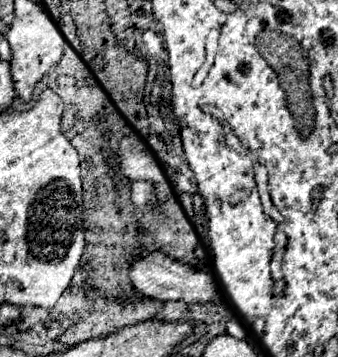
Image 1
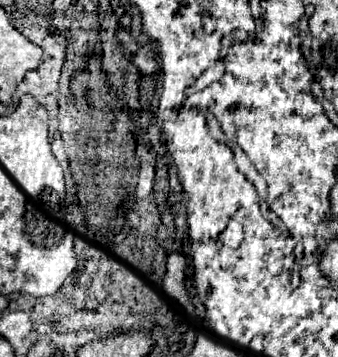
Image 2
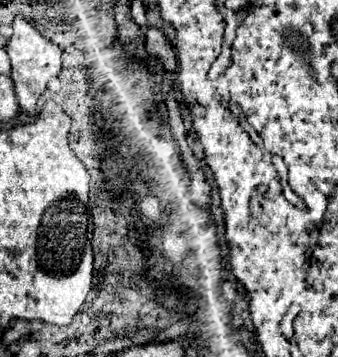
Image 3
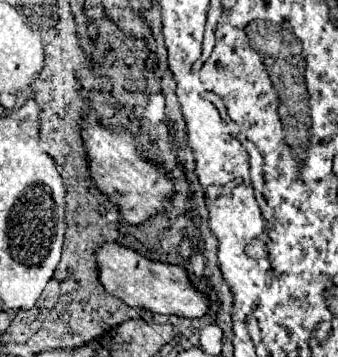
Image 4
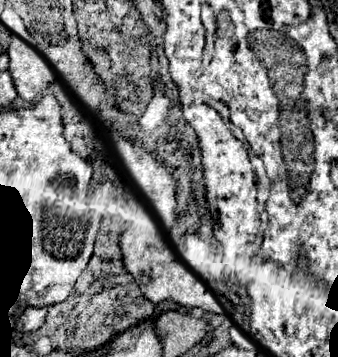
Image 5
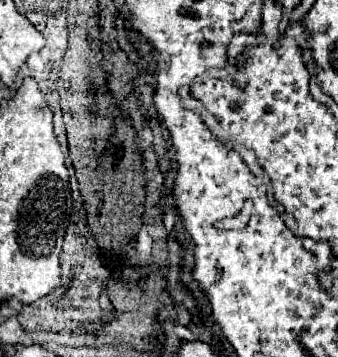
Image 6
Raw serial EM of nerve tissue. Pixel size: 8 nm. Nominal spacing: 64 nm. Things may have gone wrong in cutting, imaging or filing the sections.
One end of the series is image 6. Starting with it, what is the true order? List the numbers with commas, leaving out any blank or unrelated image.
6, 2, 3, 1, 4, 5

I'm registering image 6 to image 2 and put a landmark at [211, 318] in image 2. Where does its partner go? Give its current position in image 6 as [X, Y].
[221, 301]

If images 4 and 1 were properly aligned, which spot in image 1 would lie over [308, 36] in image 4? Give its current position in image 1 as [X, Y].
[317, 43]

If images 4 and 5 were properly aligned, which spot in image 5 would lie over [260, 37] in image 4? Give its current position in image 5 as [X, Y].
[261, 46]

